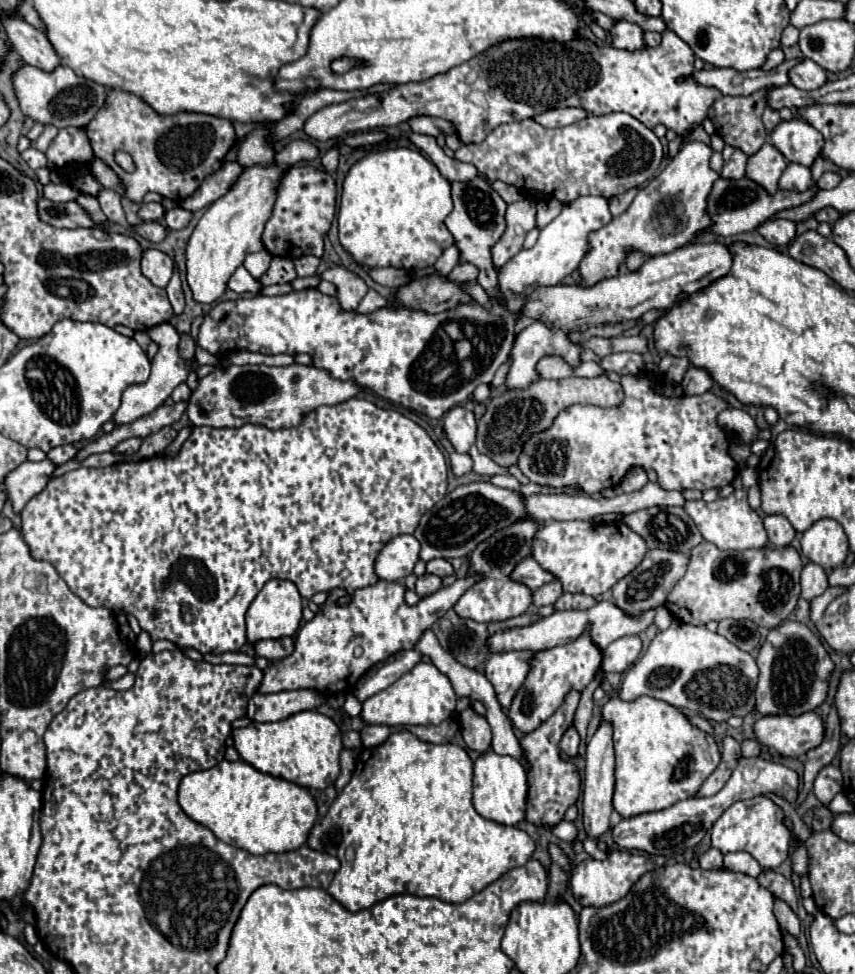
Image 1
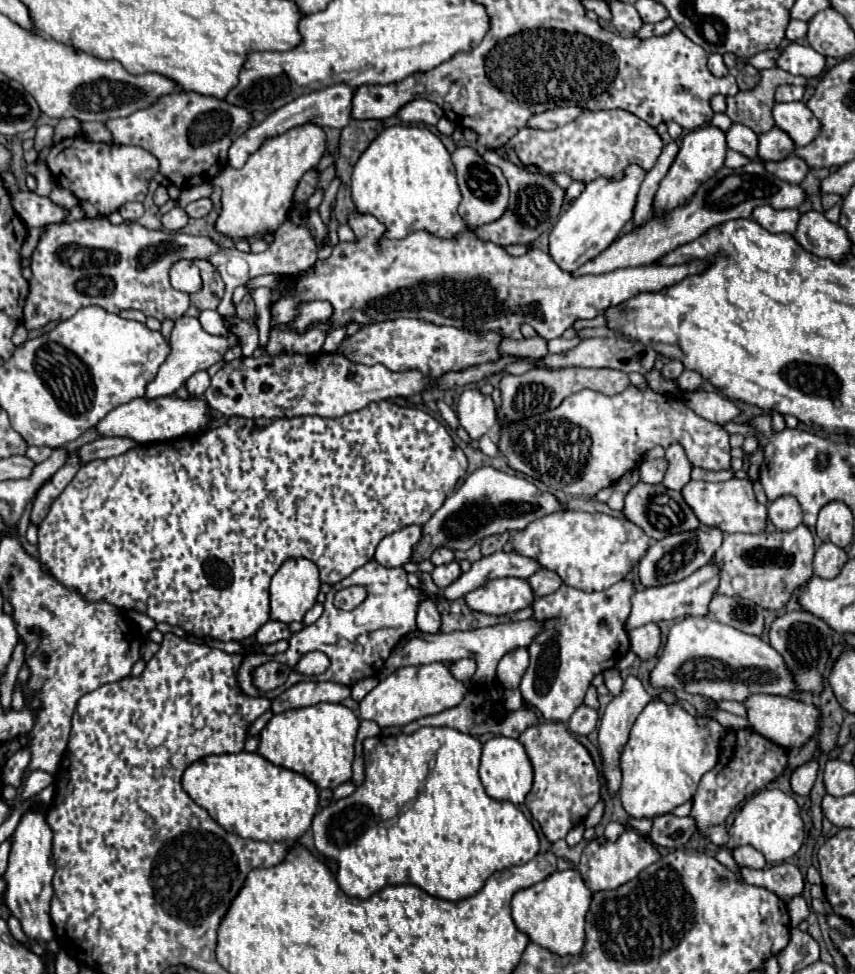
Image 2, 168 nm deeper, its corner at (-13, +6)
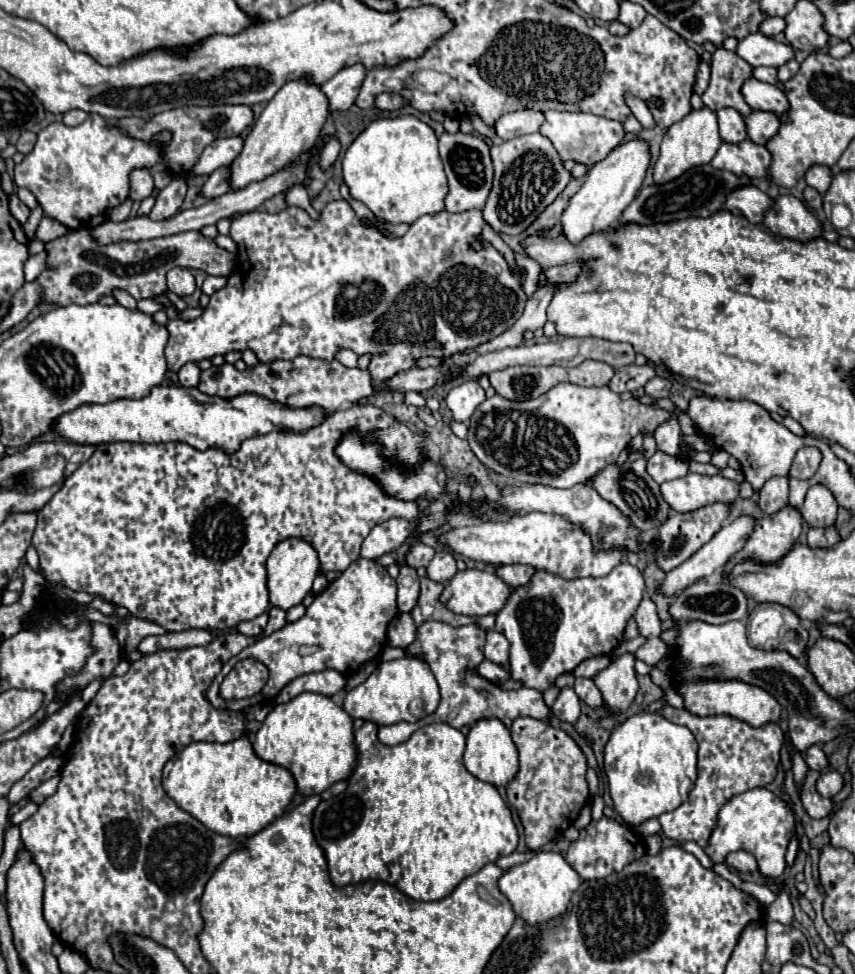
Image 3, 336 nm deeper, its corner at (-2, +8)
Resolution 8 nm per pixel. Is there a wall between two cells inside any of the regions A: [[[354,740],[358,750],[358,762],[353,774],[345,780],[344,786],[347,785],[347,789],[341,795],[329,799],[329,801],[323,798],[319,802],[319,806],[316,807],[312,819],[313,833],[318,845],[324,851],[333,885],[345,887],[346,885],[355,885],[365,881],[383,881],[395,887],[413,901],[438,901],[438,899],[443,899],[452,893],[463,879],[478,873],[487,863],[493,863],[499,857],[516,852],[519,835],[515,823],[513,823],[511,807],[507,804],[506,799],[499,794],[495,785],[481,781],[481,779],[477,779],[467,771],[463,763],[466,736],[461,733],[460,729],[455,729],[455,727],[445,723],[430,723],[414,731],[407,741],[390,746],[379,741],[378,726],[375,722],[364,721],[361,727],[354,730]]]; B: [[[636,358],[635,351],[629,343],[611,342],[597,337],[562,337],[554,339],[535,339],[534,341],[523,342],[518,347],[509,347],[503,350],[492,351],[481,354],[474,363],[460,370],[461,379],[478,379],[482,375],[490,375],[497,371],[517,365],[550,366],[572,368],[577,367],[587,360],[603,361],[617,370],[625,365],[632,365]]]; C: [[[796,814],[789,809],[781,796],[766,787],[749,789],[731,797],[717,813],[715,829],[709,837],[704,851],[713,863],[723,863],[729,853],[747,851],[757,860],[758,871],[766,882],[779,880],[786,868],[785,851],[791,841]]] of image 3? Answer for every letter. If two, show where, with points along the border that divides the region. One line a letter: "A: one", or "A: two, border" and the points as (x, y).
A: one
B: one
C: one

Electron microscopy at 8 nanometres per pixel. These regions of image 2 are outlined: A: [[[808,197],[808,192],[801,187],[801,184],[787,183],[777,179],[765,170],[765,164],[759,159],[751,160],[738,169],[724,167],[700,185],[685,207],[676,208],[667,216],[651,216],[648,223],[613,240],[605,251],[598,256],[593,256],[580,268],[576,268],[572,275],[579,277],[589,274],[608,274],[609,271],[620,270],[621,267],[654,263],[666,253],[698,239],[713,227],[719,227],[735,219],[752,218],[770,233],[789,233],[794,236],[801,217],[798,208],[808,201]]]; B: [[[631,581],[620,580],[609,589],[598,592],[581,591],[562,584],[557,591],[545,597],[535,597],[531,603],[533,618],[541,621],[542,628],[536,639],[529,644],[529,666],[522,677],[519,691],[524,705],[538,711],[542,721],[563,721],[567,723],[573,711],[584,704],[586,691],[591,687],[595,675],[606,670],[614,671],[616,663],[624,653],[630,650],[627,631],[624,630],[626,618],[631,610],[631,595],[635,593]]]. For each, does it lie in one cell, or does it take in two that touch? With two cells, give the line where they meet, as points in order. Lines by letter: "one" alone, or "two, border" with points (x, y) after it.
A: two, border (797, 209), (776, 209), (767, 204), (761, 204), (751, 213), (752, 217)
B: one

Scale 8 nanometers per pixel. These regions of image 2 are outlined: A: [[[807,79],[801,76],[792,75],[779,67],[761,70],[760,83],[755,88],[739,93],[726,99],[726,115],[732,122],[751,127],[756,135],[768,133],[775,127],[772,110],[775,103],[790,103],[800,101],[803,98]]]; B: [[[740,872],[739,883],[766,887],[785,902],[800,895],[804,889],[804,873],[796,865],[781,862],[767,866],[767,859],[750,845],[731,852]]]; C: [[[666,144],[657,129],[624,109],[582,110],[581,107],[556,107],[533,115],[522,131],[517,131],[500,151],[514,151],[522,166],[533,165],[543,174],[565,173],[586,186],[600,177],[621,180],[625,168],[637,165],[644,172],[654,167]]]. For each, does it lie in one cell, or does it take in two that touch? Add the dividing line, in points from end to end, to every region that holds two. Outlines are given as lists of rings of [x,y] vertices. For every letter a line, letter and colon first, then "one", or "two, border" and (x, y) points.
A: two, border (804, 87), (794, 84), (781, 84), (775, 91), (775, 102)
B: two, border (738, 866), (748, 866), (756, 869), (767, 867)
C: two, border (583, 110), (570, 122), (554, 128), (540, 129), (526, 126)

